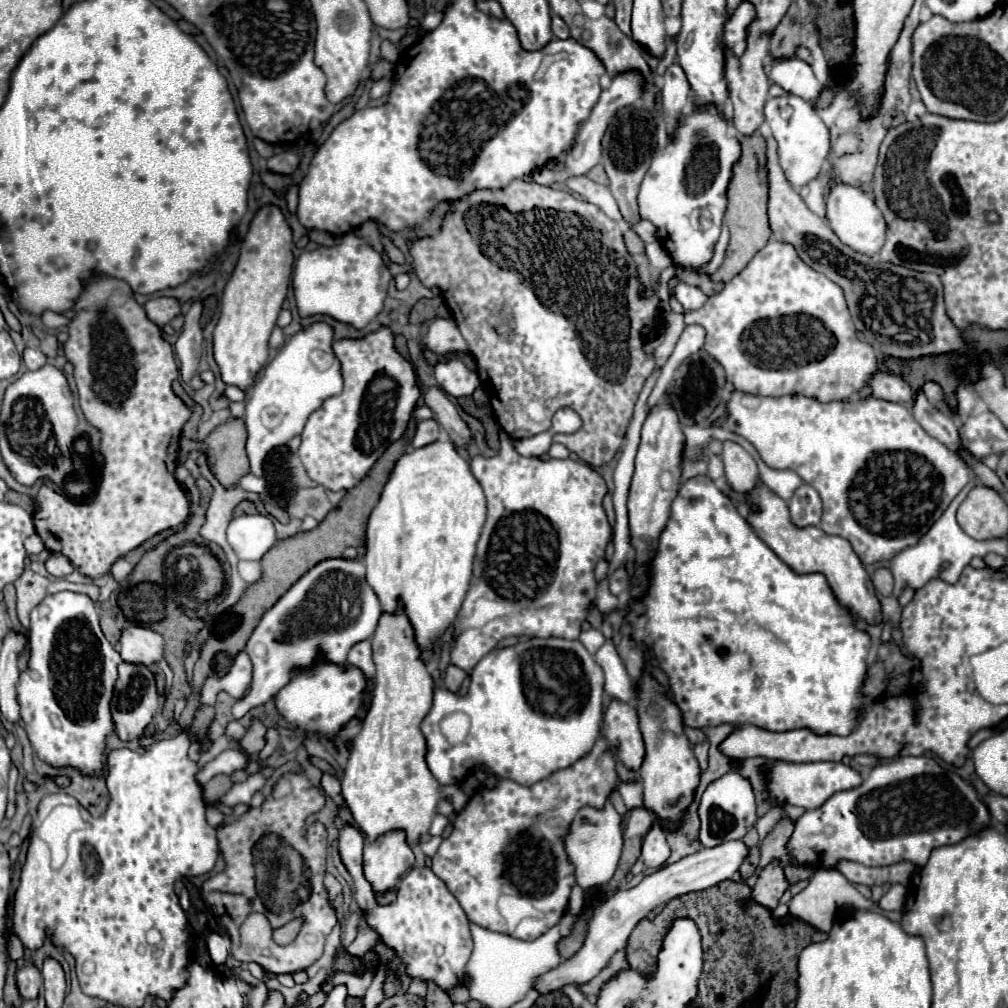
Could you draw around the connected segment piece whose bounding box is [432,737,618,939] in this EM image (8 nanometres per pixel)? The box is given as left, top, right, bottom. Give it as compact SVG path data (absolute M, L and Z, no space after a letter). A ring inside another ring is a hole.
M600 737L588 757L530 787L500 779L492 791L478 789L464 811L458 813L450 837L442 841L438 853L432 857L432 871L448 885L468 919L492 931L506 931L498 909L500 895L528 895L536 899L536 907L544 913L544 919L520 925L512 933L520 939L534 939L558 923L570 889L576 883L574 867L566 861L562 847L566 827L584 805L602 807L616 783L614 757L608 751L606 739Z

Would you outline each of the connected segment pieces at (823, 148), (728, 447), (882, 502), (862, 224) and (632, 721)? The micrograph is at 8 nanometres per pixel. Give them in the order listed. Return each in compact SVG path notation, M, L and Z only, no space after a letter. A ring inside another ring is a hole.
M782 95L782 97L768 99L764 115L772 129L774 139L778 141L778 159L780 159L780 167L782 167L788 183L794 189L800 189L800 187L808 185L810 181L814 181L830 151L828 129L822 123L822 119L818 117L818 111L814 109L814 105L796 95Z
M726 441L722 459L724 459L726 479L728 479L728 485L732 487L732 491L750 497L750 493L760 483L758 467L756 467L756 461L752 459L752 455L748 451L744 451L740 445Z
M734 391L726 403L726 423L732 433L756 447L768 467L792 469L804 483L814 485L824 503L820 529L828 535L848 539L860 561L870 565L888 561L898 551L914 545L972 479L964 461L930 437L916 423L906 405L910 403L892 403L876 397L820 403L818 399L804 395L760 397Z
M840 185L830 191L830 195L826 197L826 217L830 221L832 231L840 237L840 241L858 253L872 257L884 245L886 223L884 223L880 209L876 207L872 195L862 193L860 189L852 185Z
M612 701L604 711L604 737L614 747L618 761L626 769L640 769L640 763L644 763L644 741L634 707Z

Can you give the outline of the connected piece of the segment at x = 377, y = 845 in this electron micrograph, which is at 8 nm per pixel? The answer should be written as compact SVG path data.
M400 829L388 831L364 845L364 875L372 883L374 893L396 887L412 865L414 851Z

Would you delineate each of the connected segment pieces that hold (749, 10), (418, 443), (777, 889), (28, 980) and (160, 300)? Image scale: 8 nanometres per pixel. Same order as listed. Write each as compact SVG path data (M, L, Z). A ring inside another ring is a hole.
M740 3L740 7L736 7L736 11L732 11L726 17L722 37L726 51L734 53L736 57L740 57L746 51L748 27L752 25L752 19L756 19L756 9L752 7L752 3Z
M426 419L426 421L418 423L412 445L414 447L424 447L428 443L434 443L436 439L440 439L440 425L438 425L436 419Z
M772 859L768 867L764 867L762 873L758 875L758 883L752 887L752 895L760 905L774 909L780 903L784 891L788 889L790 889L790 881L784 869L780 867L780 859Z
M28 963L16 973L16 983L24 999L36 999L42 987L42 973L34 963Z
M156 297L156 299L150 299L146 305L146 315L156 323L156 325L166 325L170 323L176 315L180 315L182 311L182 305L178 299L174 297Z

